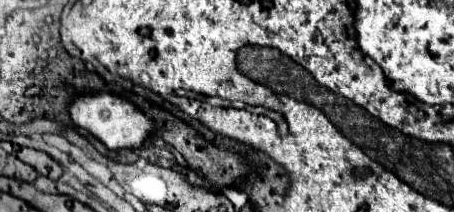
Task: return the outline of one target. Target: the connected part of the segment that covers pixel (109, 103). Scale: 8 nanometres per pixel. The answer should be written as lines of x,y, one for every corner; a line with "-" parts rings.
96,93
74,99
70,105
70,117
72,121
90,131
96,139
100,139
108,149
124,149
124,147
140,147
144,139
152,133
154,125
150,119
146,119
132,103
118,99
112,93

